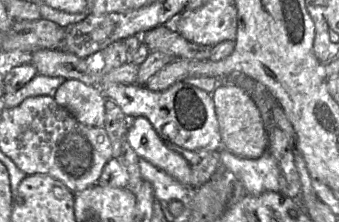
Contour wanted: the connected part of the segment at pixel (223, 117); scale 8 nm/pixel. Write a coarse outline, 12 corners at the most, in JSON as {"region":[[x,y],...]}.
{"region":[[228,79],[211,96],[222,149],[259,158],[267,126],[248,92]]}

